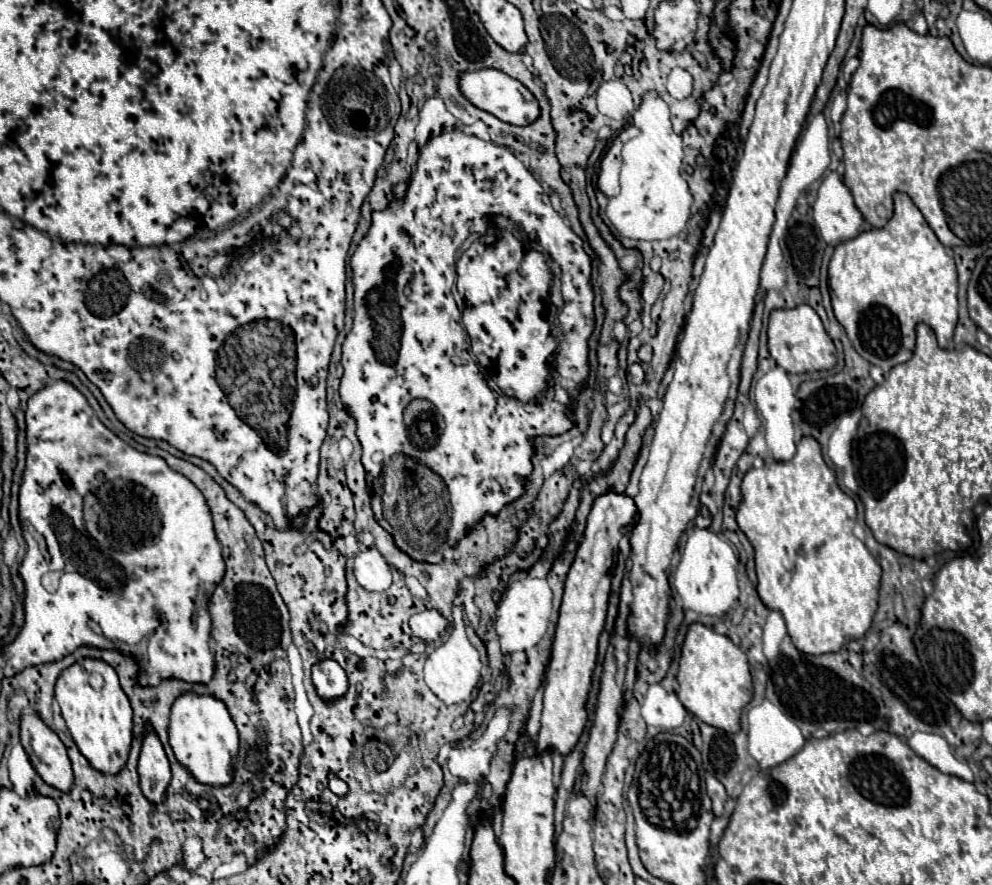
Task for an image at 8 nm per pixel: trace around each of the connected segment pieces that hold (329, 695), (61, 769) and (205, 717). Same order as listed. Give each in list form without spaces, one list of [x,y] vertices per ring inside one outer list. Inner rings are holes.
[[[323,660],[313,666],[313,684],[323,700],[341,698],[347,690],[345,670],[335,660]]]
[[[23,714],[21,744],[37,770],[37,774],[53,788],[69,792],[73,786],[73,770],[67,750],[59,736],[45,726],[37,714]]]
[[[197,694],[179,696],[171,708],[169,744],[179,764],[185,766],[199,784],[227,786],[233,780],[239,736],[235,722],[231,722],[231,716],[227,714],[227,708],[217,698]]]

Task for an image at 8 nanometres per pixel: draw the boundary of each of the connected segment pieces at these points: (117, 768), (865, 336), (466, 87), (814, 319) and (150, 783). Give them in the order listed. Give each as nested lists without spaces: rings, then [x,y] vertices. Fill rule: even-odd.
[[[85,658],[81,662],[75,662],[75,666],[69,666],[57,678],[55,700],[61,706],[61,714],[67,722],[67,730],[73,742],[77,744],[79,752],[87,758],[87,762],[103,774],[119,774],[131,750],[133,712],[127,696],[119,686],[115,670],[111,670],[111,666],[107,666],[103,660]],[[91,672],[99,672],[105,678],[105,686],[101,690],[93,690],[89,686]]]
[[[903,192],[895,196],[895,214],[885,228],[873,228],[857,238],[845,240],[835,246],[829,262],[829,288],[835,318],[845,328],[853,348],[869,362],[889,372],[897,364],[907,362],[915,350],[915,326],[925,322],[937,334],[941,348],[949,348],[957,326],[957,268],[953,256],[947,254],[931,226],[925,222],[919,208]]]
[[[485,68],[485,70],[461,74],[461,92],[471,104],[475,104],[477,108],[497,116],[499,120],[503,120],[507,124],[529,126],[541,116],[541,108],[539,108],[537,98],[519,80],[503,74],[501,70]]]
[[[801,304],[797,308],[773,310],[769,318],[767,336],[769,336],[769,352],[773,360],[777,362],[777,366],[785,368],[789,374],[823,372],[823,370],[831,370],[837,364],[835,344],[825,332],[817,312],[807,304]]]
[[[147,730],[141,756],[139,756],[139,786],[143,796],[151,804],[159,804],[165,798],[165,790],[171,782],[171,768],[165,750],[155,738],[153,730]]]

